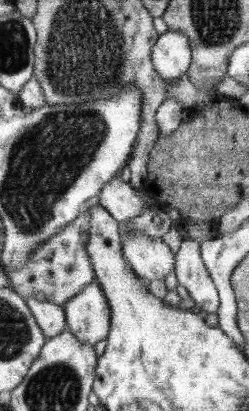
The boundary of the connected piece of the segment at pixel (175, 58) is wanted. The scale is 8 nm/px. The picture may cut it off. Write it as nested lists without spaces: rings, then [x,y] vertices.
[[[164,32],[156,40],[156,46],[152,48],[152,64],[168,84],[176,84],[176,80],[188,72],[190,62],[192,46],[188,36],[180,32]]]

